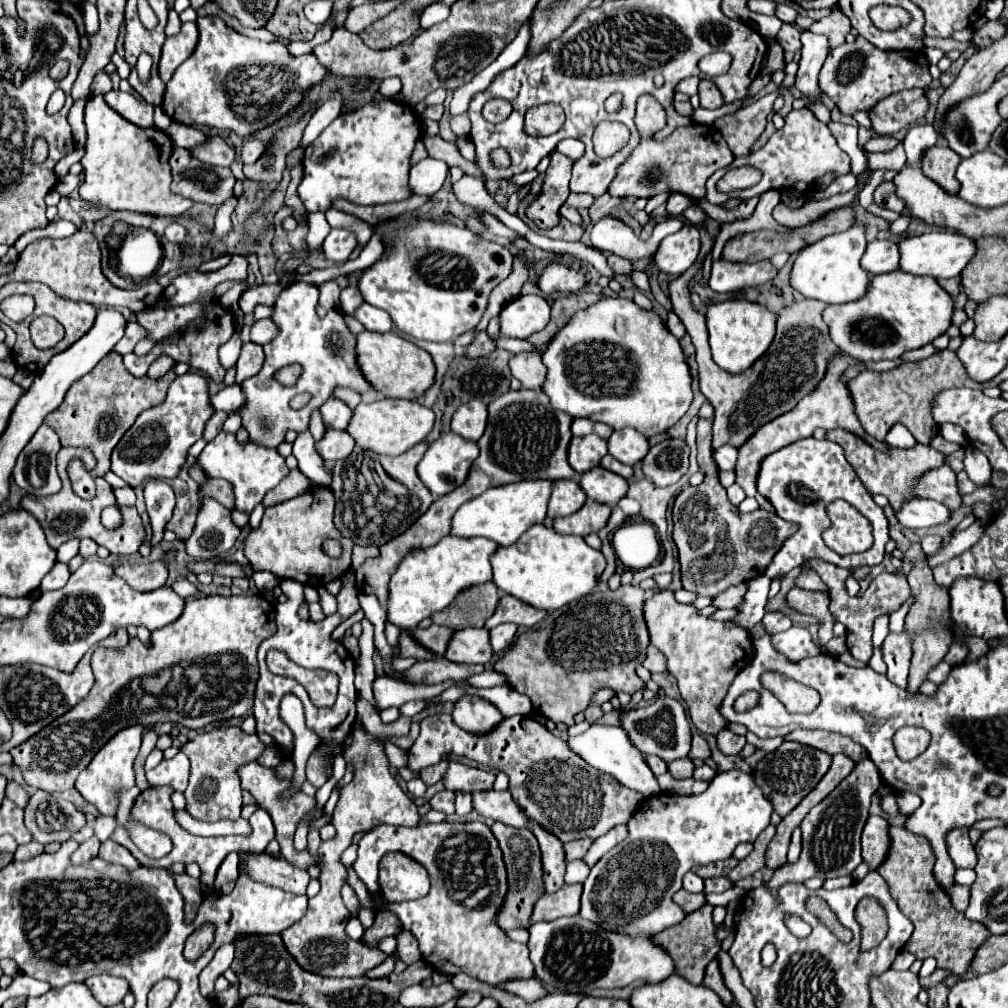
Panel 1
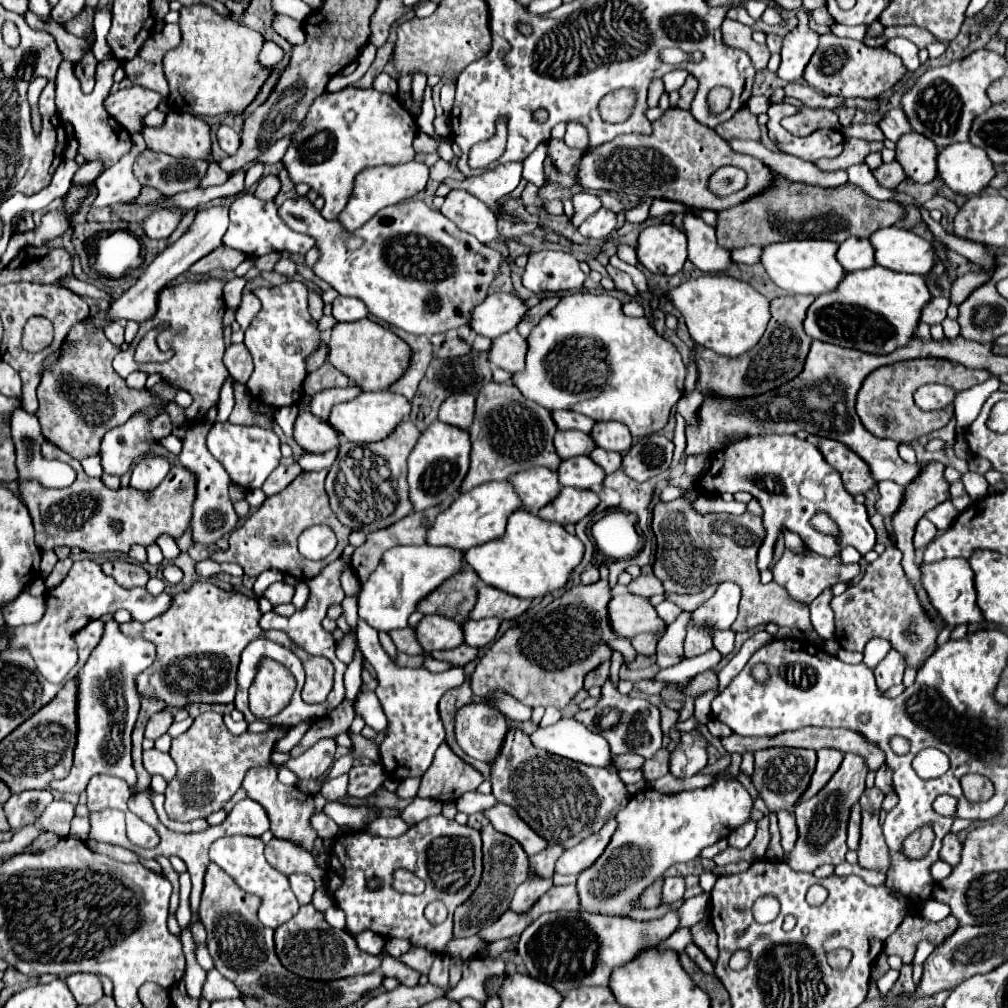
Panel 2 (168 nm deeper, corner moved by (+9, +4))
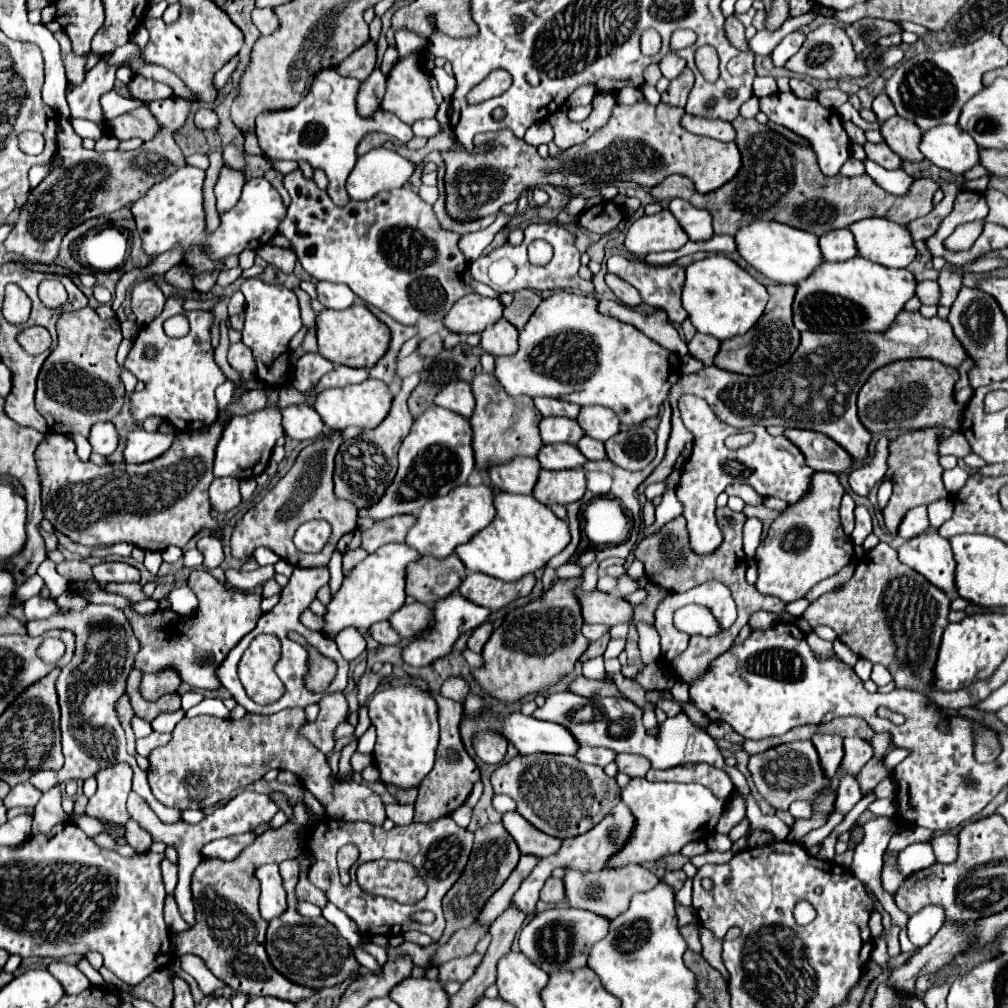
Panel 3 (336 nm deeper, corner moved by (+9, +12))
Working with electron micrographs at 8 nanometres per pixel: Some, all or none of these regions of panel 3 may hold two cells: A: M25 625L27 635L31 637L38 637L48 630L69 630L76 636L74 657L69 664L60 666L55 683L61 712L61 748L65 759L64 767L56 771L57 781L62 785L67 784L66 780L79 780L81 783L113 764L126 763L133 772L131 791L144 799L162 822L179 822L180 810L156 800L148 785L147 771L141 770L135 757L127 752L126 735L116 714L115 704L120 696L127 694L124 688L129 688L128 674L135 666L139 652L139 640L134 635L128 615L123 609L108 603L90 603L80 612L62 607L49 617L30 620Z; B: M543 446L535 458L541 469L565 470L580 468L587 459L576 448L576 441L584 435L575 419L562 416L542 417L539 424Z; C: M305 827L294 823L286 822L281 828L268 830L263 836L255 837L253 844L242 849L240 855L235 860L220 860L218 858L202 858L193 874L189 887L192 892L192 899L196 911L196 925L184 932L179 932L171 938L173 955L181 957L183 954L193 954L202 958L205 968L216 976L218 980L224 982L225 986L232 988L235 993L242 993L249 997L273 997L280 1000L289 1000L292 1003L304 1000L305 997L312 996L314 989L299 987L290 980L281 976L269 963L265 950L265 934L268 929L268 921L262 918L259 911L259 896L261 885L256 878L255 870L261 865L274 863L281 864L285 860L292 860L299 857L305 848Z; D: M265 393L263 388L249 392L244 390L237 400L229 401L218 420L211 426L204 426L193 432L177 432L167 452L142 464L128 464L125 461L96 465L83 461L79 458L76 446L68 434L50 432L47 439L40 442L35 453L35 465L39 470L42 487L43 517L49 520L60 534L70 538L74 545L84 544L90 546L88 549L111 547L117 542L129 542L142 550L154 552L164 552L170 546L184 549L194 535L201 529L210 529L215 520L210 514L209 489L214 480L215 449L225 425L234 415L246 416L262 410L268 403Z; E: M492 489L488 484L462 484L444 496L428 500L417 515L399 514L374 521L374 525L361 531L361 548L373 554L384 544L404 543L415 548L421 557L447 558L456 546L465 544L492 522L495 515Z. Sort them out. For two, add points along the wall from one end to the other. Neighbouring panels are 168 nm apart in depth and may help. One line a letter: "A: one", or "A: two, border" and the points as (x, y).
A: one
B: two, border (543, 444), (566, 442), (574, 445)
C: one
D: one
E: two, border (415, 515), (415, 519), (407, 530), (403, 542)

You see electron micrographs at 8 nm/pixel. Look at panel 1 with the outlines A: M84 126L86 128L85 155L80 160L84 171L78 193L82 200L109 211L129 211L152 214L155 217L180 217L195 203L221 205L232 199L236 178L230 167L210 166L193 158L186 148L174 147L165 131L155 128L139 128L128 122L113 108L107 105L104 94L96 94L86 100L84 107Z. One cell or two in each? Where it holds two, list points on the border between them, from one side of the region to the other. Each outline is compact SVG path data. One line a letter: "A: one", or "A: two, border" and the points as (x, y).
A: two, border (173, 146), (167, 161), (171, 172), (169, 187), (175, 193), (183, 195), (193, 203)

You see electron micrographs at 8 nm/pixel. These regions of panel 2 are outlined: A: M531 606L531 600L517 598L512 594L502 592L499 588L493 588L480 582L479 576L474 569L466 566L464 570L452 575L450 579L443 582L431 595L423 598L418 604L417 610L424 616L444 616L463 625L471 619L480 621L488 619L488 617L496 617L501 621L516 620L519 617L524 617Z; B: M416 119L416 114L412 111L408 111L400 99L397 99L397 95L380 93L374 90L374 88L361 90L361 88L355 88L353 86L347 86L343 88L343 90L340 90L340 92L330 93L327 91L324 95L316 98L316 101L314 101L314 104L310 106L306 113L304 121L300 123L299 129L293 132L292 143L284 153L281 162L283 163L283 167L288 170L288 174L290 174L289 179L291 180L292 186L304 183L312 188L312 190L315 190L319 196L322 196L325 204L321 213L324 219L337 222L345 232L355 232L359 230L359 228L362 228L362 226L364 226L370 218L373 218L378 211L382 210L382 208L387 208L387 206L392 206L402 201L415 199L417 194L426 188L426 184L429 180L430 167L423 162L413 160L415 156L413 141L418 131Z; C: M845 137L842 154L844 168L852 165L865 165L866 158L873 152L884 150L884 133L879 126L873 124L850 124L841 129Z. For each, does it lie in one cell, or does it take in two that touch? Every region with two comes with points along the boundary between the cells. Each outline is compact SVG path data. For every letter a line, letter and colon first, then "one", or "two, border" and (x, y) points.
A: two, border (480, 582), (476, 586), (477, 598), (469, 615), (471, 618)
B: two, border (412, 160), (364, 169), (354, 179), (352, 194), (335, 220)
C: two, border (845, 139), (855, 137), (878, 140), (882, 143)

